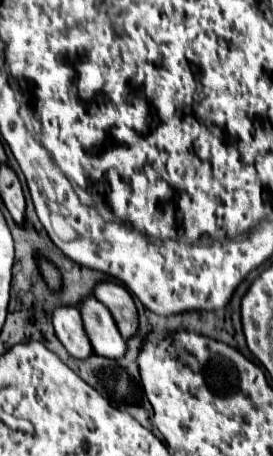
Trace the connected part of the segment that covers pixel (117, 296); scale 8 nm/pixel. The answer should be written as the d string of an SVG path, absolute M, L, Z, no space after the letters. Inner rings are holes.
M110 281L96 285L96 299L108 307L124 339L130 339L138 331L138 313L132 295L122 285Z

